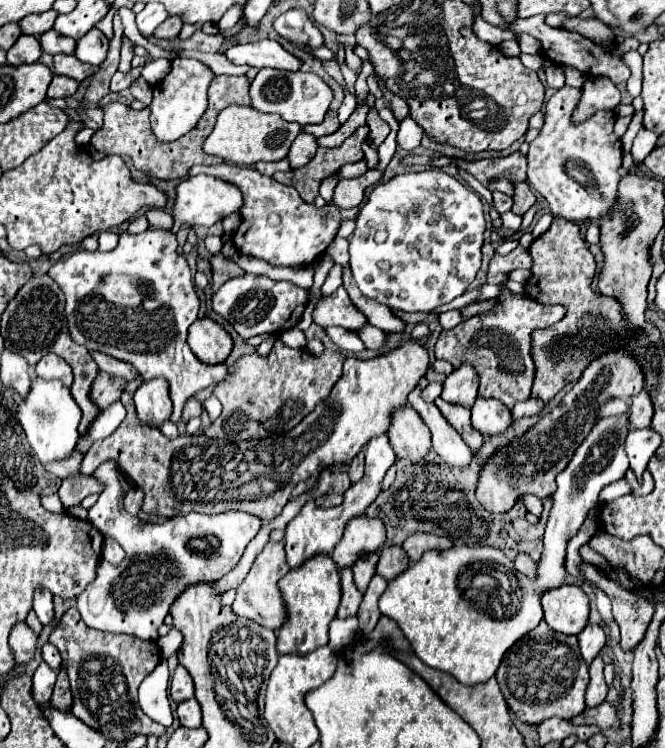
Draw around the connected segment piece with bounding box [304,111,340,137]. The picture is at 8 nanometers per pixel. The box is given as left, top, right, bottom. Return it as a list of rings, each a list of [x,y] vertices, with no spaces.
[[[328,111],[322,123],[318,123],[318,125],[306,125],[304,131],[310,133],[310,135],[314,135],[314,137],[322,137],[322,135],[334,133],[338,127],[340,127],[340,121],[338,121],[336,111]]]

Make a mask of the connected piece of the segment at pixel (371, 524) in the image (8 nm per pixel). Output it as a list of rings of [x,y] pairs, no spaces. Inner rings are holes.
[[[358,515],[348,521],[342,541],[332,551],[332,559],[338,563],[340,569],[352,567],[358,557],[380,549],[384,541],[384,523],[380,519],[370,519],[368,515]]]

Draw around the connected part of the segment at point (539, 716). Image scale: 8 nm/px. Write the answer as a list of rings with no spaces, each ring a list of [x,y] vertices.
[[[546,621],[506,651],[496,679],[510,711],[522,723],[538,725],[550,717],[572,719],[586,709],[584,693],[588,687],[588,665],[580,655],[578,641],[576,637],[554,633]]]

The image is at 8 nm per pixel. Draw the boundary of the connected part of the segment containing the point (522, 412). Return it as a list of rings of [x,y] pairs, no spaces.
[[[530,397],[526,401],[520,401],[518,405],[514,405],[514,411],[512,411],[512,417],[514,419],[520,419],[520,417],[530,417],[530,415],[538,415],[542,411],[544,403],[540,403],[538,399]]]

